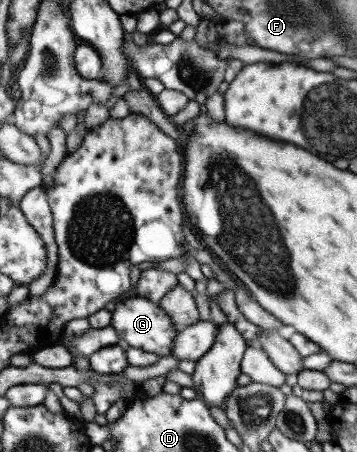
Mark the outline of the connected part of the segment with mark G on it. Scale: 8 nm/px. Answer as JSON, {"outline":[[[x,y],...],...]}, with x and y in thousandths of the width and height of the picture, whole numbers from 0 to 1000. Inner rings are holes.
{"outline":[[[367,650],[359,662],[347,657],[342,664],[322,666],[319,686],[308,695],[314,695],[308,721],[331,739],[345,765],[378,768],[398,777],[434,781],[445,790],[476,788],[496,732],[487,717],[482,717],[482,708],[440,673],[395,655]]]}

